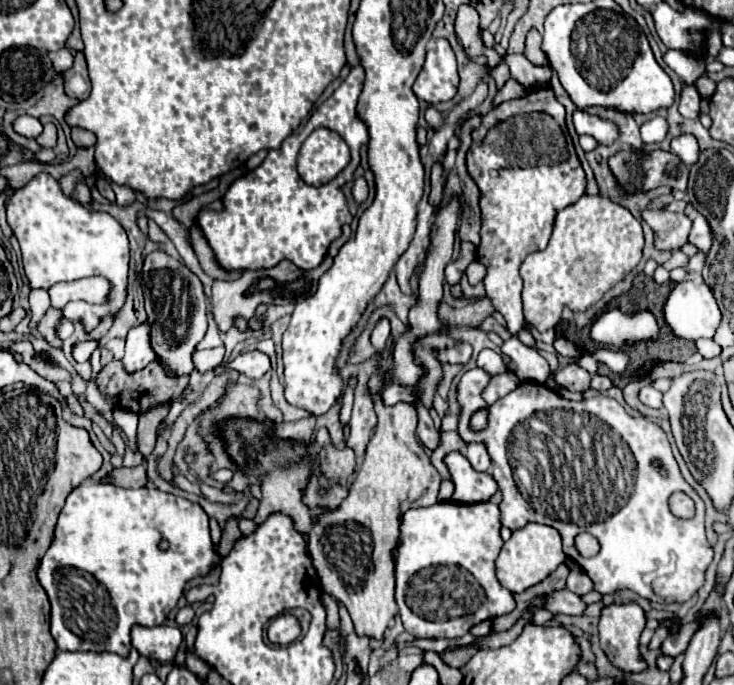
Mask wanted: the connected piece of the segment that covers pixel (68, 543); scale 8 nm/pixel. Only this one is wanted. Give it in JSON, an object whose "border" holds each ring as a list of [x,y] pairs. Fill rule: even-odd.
{"border":[[[85,480],[77,490],[73,490],[67,496],[67,502],[59,514],[59,522],[55,526],[55,540],[43,556],[39,570],[37,570],[37,576],[39,576],[39,582],[45,588],[49,602],[51,602],[51,634],[53,634],[59,650],[67,650],[67,652],[113,652],[113,654],[127,658],[127,654],[131,650],[131,628],[133,626],[153,628],[153,626],[163,624],[167,614],[177,606],[177,600],[183,594],[185,582],[195,578],[195,576],[205,576],[215,564],[219,564],[219,554],[213,550],[213,544],[211,544],[209,516],[205,514],[205,510],[199,504],[189,502],[187,498],[181,498],[181,496],[175,496],[169,492],[161,492],[157,488],[125,490],[125,488],[119,488],[113,484],[97,484],[97,482]],[[162,540],[169,542],[167,550],[159,548],[159,543]]]}

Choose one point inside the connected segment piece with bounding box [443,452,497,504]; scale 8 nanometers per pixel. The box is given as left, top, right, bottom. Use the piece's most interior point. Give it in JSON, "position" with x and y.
{"position":[471,486]}

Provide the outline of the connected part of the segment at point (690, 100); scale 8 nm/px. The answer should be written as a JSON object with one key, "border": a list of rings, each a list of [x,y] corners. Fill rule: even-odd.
{"border":[[[683,84],[681,102],[679,102],[679,112],[681,112],[685,118],[699,118],[699,114],[701,114],[699,102],[701,102],[701,96],[699,96],[697,88],[695,88],[695,86],[689,86],[689,84]]]}

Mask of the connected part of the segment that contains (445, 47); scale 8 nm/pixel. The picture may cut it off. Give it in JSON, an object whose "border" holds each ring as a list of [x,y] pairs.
{"border":[[[443,38],[431,40],[425,64],[413,84],[413,92],[419,100],[437,104],[451,100],[457,92],[457,84],[457,62],[449,42]]]}

